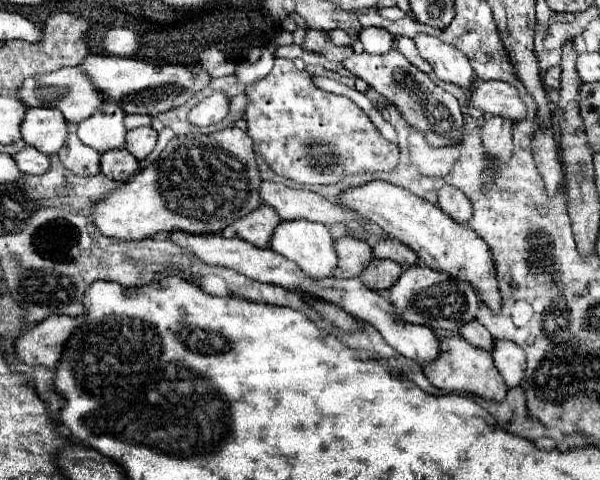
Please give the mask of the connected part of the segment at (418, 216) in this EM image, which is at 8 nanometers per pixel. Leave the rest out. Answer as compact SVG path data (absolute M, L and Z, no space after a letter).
M372 181L362 187L348 189L342 199L352 211L378 223L390 237L400 239L404 245L408 245L432 269L442 269L454 277L462 277L462 281L470 281L470 285L478 289L480 297L490 309L498 311L502 307L494 277L492 253L488 245L468 225L456 223L440 207L410 193L408 189L384 181Z

